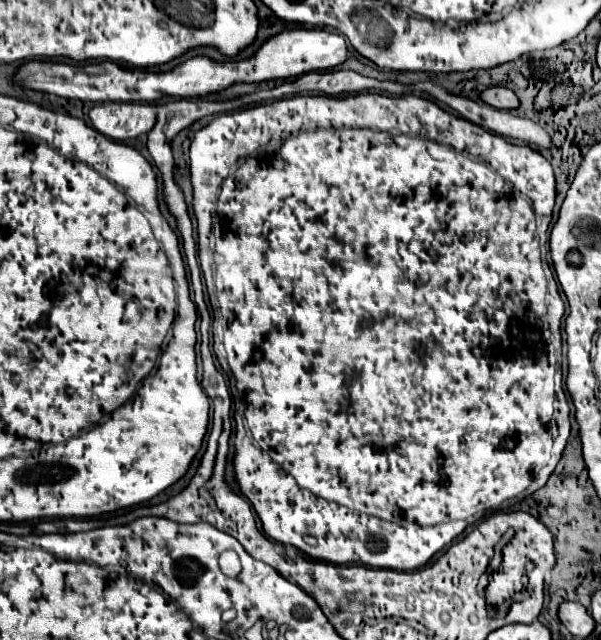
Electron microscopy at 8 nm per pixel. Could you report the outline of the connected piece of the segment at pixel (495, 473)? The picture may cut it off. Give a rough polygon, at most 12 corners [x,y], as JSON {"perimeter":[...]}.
{"perimeter":[[412,94],[190,146],[236,480],[416,570],[570,436],[554,170]]}

